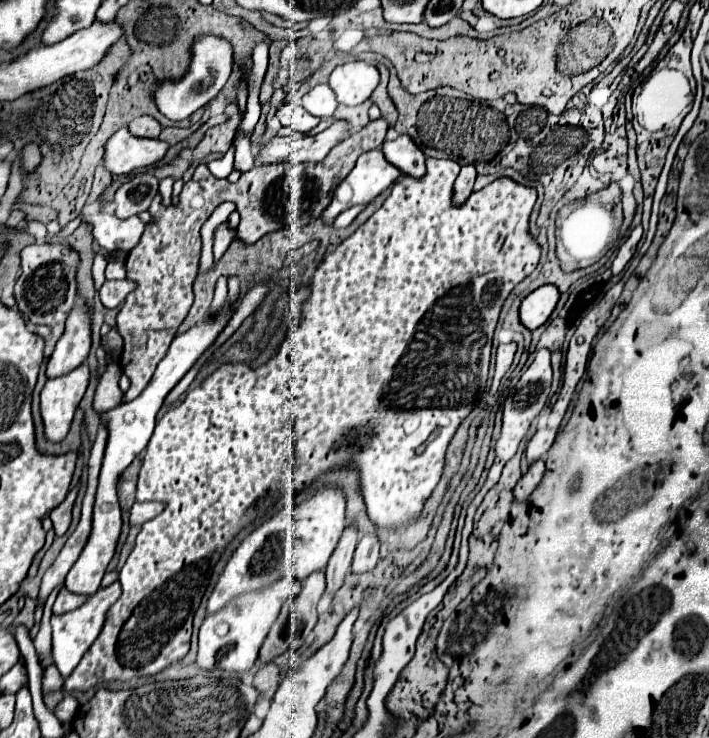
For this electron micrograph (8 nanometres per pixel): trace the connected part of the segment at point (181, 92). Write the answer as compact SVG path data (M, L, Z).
M199 37L193 45L193 61L189 73L181 81L161 81L161 85L155 89L155 101L159 111L173 119L185 119L199 107L203 107L207 101L211 101L227 83L233 69L233 55L231 45L221 37Z

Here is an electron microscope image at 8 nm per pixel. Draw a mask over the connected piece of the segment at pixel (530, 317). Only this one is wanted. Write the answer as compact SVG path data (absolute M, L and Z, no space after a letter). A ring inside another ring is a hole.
M547 283L547 285L541 285L539 289L535 289L533 293L529 293L521 307L519 307L519 317L521 317L521 323L525 327L529 327L531 331L541 327L549 317L551 313L555 311L555 305L559 301L561 293L555 285Z

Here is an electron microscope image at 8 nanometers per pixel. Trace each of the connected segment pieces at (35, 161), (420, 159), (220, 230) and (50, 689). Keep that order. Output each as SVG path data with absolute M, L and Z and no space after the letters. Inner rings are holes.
M27 145L25 149L23 149L23 167L27 169L27 171L33 171L37 165L39 165L39 161L41 161L41 153L39 153L39 149L37 149L37 145Z
M399 135L393 141L383 143L383 153L389 157L389 161L399 167L403 173L411 177L421 177L425 175L425 155L423 151L415 145L415 141L407 135Z
M229 221L221 223L217 229L215 229L215 235L213 235L213 253L215 253L215 261L219 261L225 251L229 249L229 245L233 243L235 239L235 229L229 225Z
M53 665L45 667L45 669L43 669L43 677L41 677L41 691L43 691L43 695L55 693L55 691L59 691L61 687L63 687L63 677L61 677L61 673L57 671L57 667L53 667Z

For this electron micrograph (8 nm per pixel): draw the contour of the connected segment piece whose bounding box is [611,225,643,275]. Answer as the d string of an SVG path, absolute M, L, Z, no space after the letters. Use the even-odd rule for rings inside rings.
M639 225L639 227L635 227L635 229L631 231L631 235L627 237L627 241L619 247L617 257L615 257L613 265L611 265L613 275L619 275L619 273L621 273L621 269L627 265L627 261L633 257L635 249L637 249L637 243L641 241L641 235L643 235L643 229L641 229L641 225Z

